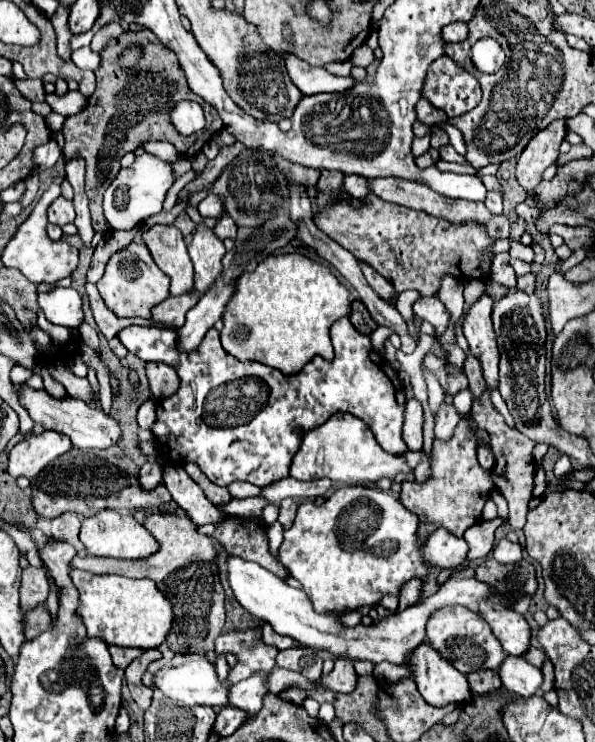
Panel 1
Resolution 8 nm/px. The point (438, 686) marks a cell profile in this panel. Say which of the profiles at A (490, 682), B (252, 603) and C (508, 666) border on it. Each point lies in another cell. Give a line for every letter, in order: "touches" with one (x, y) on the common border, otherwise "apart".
A: touches (469, 685)
B: touches (413, 653)
C: apart

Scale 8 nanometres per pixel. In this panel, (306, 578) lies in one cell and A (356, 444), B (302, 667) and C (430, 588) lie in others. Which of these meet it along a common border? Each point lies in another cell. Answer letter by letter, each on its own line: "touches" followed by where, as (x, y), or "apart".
A: touches (360, 484)
B: apart
C: touches (426, 568)

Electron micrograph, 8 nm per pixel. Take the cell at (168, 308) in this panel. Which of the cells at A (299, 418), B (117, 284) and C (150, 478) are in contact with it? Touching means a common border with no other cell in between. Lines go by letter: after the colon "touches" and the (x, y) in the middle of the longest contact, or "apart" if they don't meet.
A: touches (169, 328)
B: touches (157, 305)
C: apart

